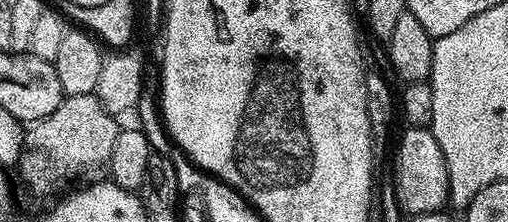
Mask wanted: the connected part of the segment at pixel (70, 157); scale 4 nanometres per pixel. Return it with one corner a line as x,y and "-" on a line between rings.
94,93
88,95
76,95
75,97
63,96
60,107
52,111
44,119
33,122
25,130
22,143
22,153
18,156
16,170
22,176
22,181
26,185
35,185
38,189
62,189
67,188
66,181
81,175
85,169
90,169
93,165
109,162
112,155
112,147
115,146
116,137
120,130
119,123
116,122
115,114
109,113
98,101

